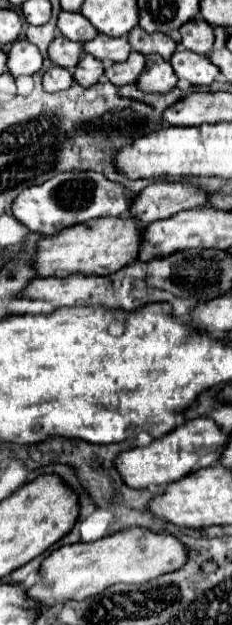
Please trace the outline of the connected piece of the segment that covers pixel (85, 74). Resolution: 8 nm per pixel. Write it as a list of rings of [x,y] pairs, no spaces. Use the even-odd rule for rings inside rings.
[[[86,55],[74,71],[74,81],[82,87],[92,87],[98,83],[98,77],[104,73],[104,67],[100,61],[94,61],[94,57]]]

